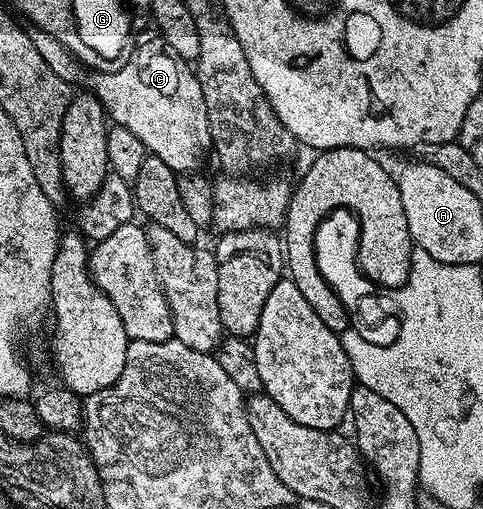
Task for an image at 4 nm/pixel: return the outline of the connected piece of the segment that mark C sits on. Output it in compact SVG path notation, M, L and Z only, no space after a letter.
M33 25L26 27L27 35L33 41L33 46L37 48L45 64L49 65L54 73L61 80L73 88L86 88L93 93L95 98L104 108L104 113L108 119L117 126L128 128L133 136L137 136L145 144L148 153L168 164L174 172L196 173L207 154L212 151L212 133L209 132L208 113L205 107L205 98L202 95L199 78L194 69L183 58L177 56L173 48L169 48L159 32L148 28L141 33L136 33L134 44L126 57L127 62L115 72L95 72L92 73L78 55L65 48L55 36L51 36L44 29Z

